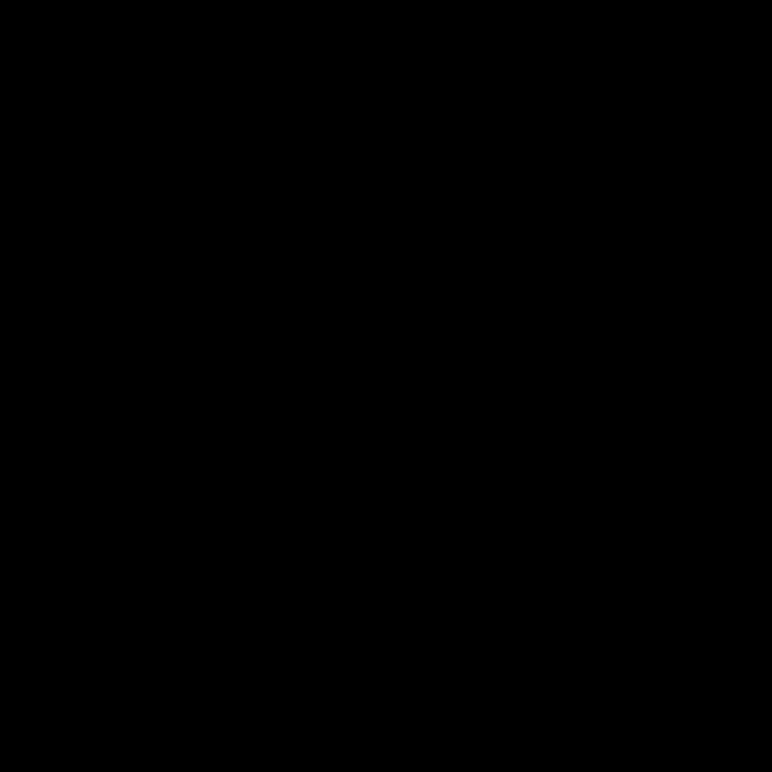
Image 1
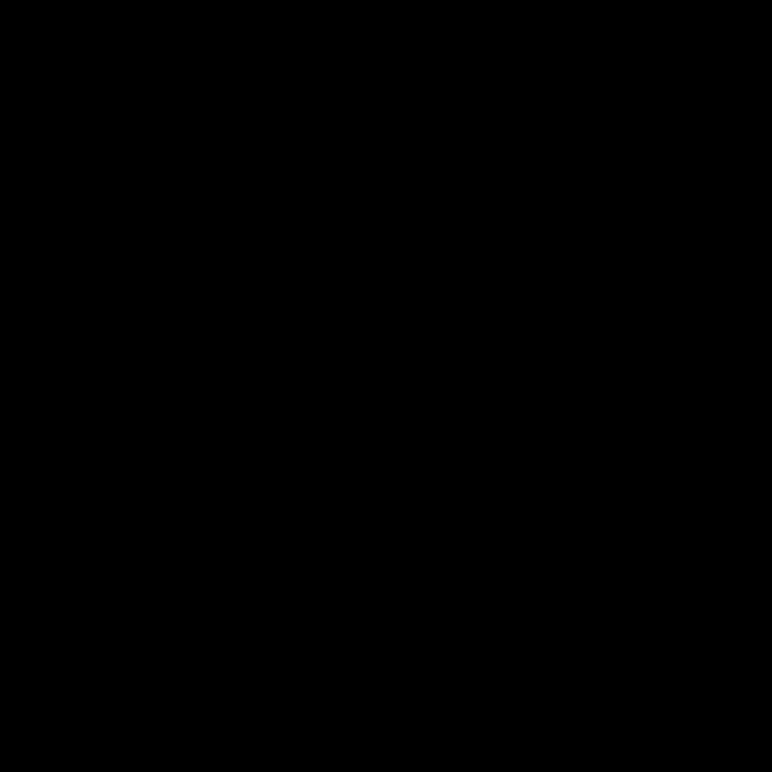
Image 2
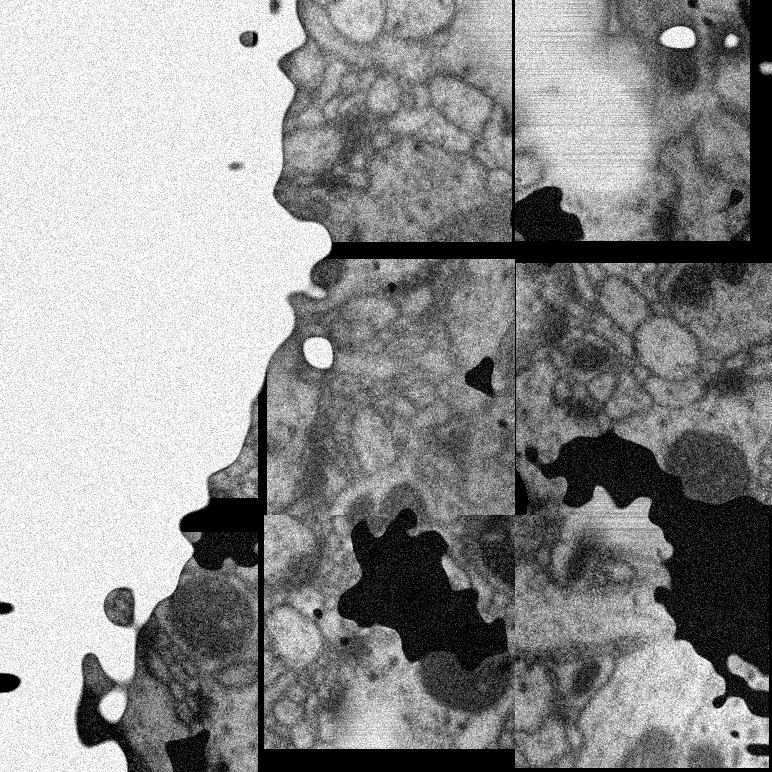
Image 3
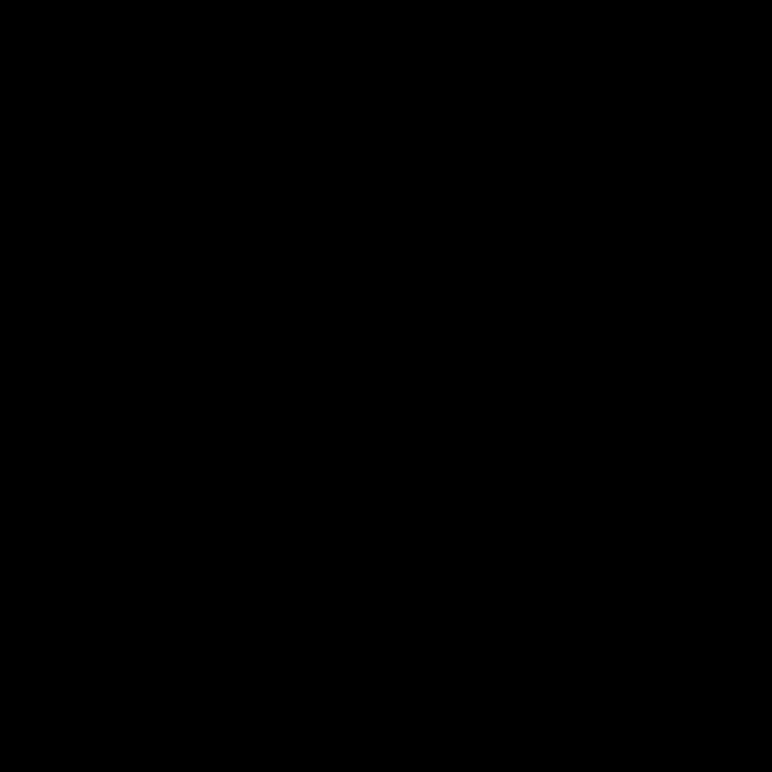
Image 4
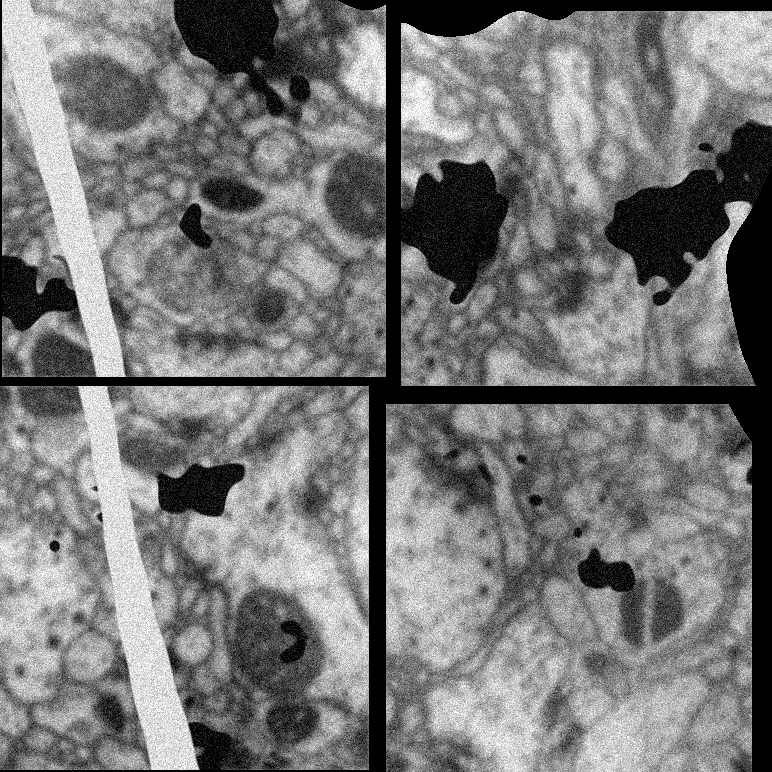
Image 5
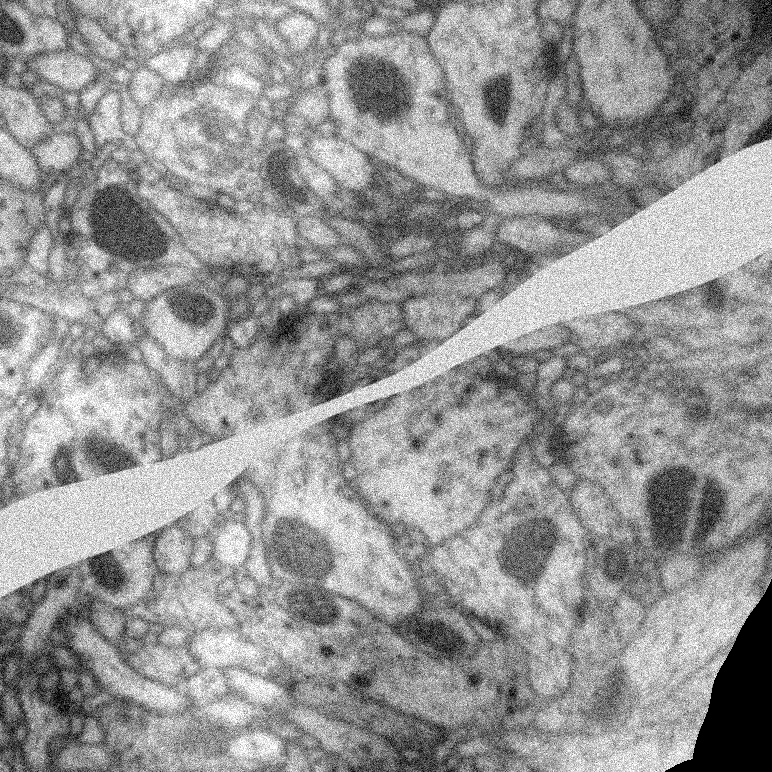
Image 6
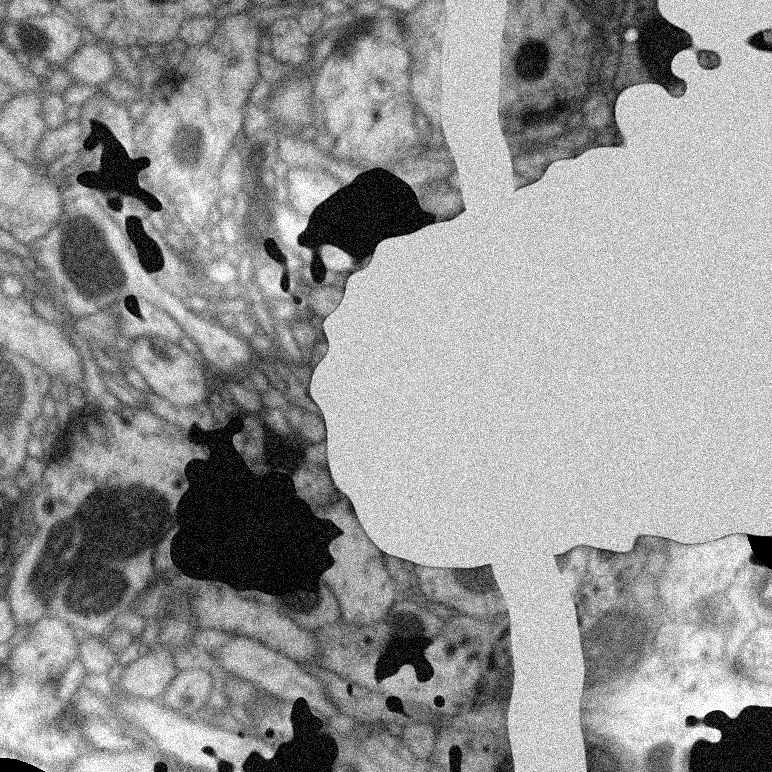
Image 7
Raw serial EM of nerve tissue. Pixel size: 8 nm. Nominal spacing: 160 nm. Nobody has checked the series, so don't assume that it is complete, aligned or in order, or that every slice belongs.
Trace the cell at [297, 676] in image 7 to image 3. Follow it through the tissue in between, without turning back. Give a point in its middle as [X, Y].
[467, 108]

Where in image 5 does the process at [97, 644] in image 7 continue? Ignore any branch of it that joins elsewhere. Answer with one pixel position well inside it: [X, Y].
[11, 719]

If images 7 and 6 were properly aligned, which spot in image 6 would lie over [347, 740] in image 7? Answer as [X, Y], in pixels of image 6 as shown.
[408, 765]

